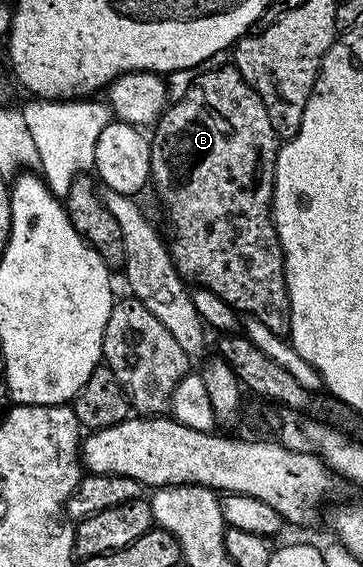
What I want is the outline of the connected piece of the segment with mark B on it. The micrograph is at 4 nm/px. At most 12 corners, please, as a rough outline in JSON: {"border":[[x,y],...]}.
{"border":[[214,66],[153,125],[182,279],[290,335],[280,141]]}

